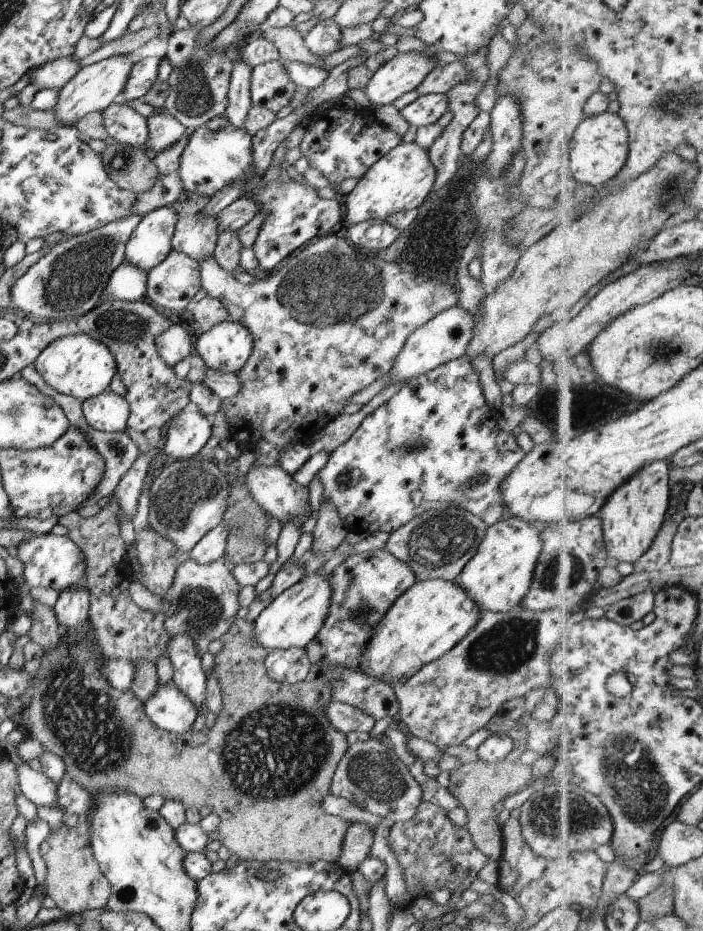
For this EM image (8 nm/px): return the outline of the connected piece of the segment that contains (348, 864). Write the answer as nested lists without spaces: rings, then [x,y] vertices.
[[[348,823],[344,839],[341,845],[340,855],[337,863],[349,874],[353,872],[357,865],[367,857],[372,843],[372,828],[365,823]]]

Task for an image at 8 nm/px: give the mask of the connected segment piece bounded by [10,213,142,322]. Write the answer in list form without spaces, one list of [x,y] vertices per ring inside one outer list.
[[[129,213],[53,245],[13,283],[11,307],[19,308],[34,322],[73,319],[91,310],[99,300],[108,276],[124,261],[124,246],[141,217]]]

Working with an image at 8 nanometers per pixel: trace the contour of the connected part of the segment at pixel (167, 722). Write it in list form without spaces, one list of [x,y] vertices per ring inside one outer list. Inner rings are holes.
[[[172,680],[158,682],[155,690],[142,702],[142,709],[155,726],[175,734],[187,732],[198,712]]]

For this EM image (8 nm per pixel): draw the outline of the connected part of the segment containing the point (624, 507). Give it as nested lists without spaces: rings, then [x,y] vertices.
[[[657,461],[645,467],[630,481],[620,486],[599,512],[604,526],[609,556],[621,562],[637,562],[654,544],[667,513],[671,511],[673,488],[669,488],[669,461]]]

